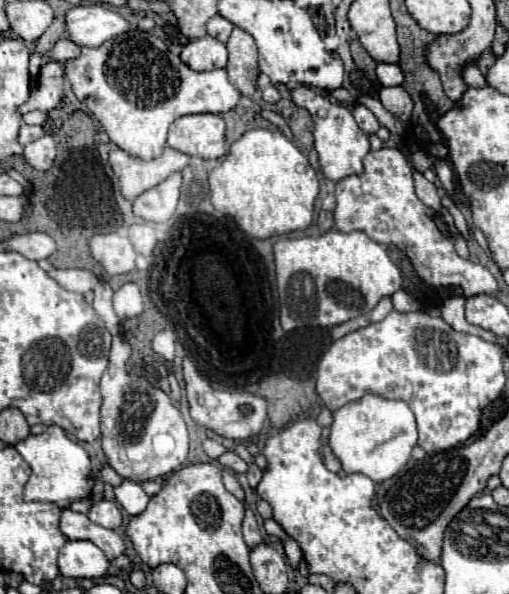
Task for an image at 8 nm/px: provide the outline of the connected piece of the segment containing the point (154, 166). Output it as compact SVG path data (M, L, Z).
M112 148L110 164L116 176L120 178L122 196L134 200L142 192L164 182L170 174L184 170L190 164L190 156L174 148L164 148L164 152L158 158L138 160L136 156L130 156L126 150Z

